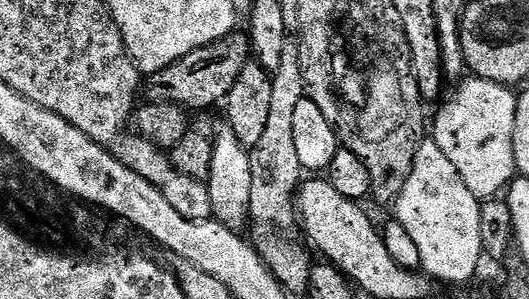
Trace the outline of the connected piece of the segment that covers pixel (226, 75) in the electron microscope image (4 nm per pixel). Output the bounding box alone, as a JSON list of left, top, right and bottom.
[146,33,252,113]

